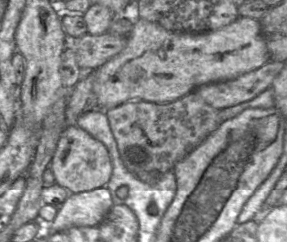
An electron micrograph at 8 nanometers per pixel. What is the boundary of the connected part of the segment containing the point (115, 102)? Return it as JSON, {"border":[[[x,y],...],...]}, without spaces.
{"border":[[[239,16],[218,30],[190,34],[166,30],[145,19],[134,19],[125,48],[94,70],[93,89],[98,109],[108,110],[130,101],[170,103],[198,87],[231,80],[270,61],[260,21]]]}

